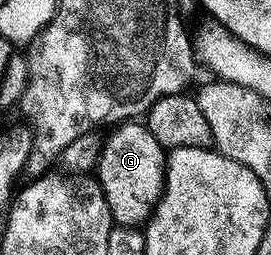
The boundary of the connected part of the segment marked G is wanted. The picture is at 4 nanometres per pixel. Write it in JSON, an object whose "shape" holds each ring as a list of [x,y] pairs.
{"shape":[[[120,122],[116,128],[102,140],[100,157],[96,161],[94,169],[98,177],[100,188],[104,192],[104,200],[110,206],[110,214],[113,221],[118,224],[143,225],[151,216],[153,208],[160,200],[160,194],[164,189],[164,166],[166,163],[166,149],[164,145],[154,138],[154,134],[144,122]]]}

